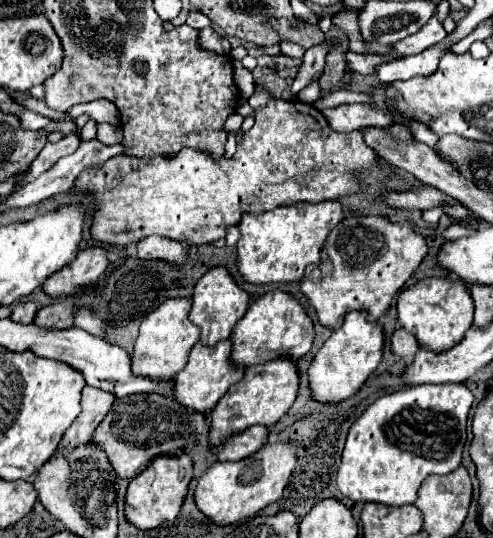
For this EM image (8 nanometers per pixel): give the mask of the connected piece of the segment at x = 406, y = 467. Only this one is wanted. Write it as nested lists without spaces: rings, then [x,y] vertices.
[[[420,384],[378,398],[348,432],[338,468],[340,492],[354,502],[414,504],[426,476],[444,476],[460,466],[472,402],[466,384]]]

